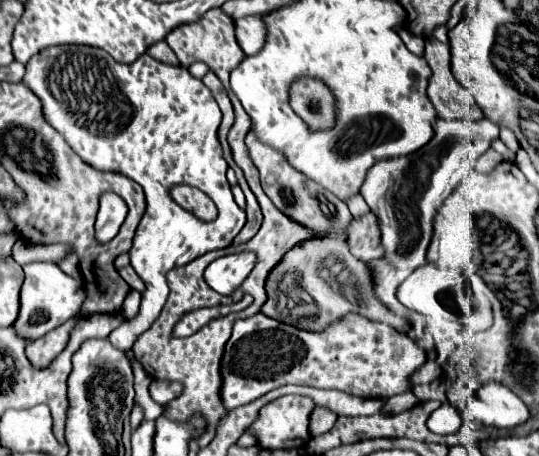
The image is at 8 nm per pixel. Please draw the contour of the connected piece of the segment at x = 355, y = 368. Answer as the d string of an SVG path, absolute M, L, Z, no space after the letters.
M256 313L248 319L236 319L232 325L232 335L224 347L224 355L220 363L220 375L222 375L220 399L226 409L234 409L288 383L346 391L356 397L388 399L392 395L410 389L408 377L424 361L426 361L426 353L406 333L400 333L398 329L380 321L366 321L366 317L360 317L356 313L348 313L348 317L340 317L340 321L332 321L332 325L324 329L324 333L296 329L292 325Z

